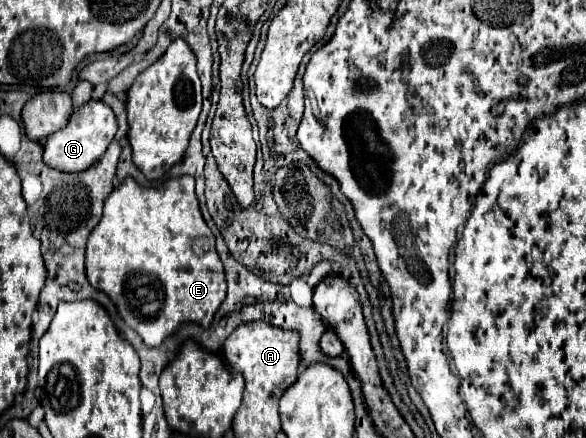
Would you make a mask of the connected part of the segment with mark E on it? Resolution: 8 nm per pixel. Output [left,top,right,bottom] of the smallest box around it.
[86,178,226,346]

